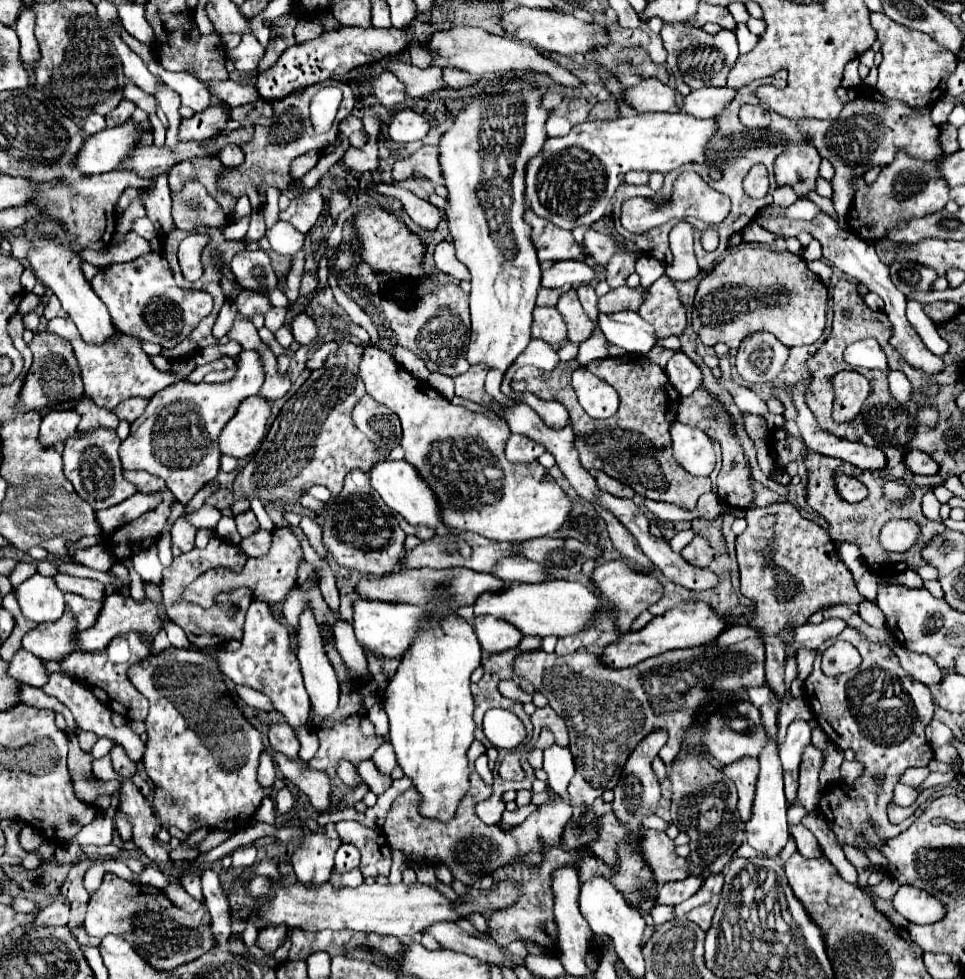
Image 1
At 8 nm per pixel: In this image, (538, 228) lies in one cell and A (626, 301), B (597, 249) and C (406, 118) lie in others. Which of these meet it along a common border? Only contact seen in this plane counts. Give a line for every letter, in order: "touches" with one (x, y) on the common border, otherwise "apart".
A: apart
B: touches (585, 251)
C: apart

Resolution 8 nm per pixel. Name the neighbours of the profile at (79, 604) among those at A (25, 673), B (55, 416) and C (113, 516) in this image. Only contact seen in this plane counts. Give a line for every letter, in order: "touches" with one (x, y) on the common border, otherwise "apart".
A: apart
B: apart
C: apart

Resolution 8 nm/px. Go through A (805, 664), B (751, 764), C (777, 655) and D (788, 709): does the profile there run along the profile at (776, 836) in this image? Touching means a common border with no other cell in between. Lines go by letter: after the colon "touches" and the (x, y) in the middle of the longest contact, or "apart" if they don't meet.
A: apart
B: touches (754, 791)
C: touches (776, 697)
D: touches (777, 724)

